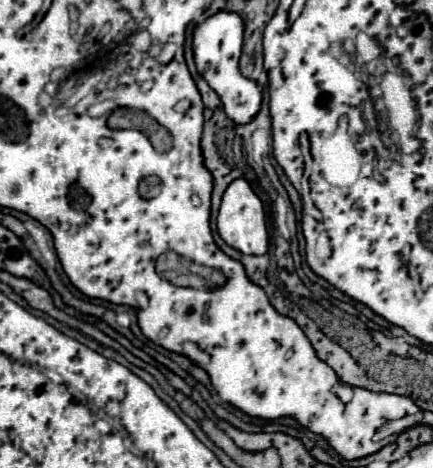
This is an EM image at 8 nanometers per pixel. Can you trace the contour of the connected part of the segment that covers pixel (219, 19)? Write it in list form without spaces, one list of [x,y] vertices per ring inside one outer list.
[[[218,12],[210,16],[208,20],[204,20],[194,30],[196,68],[202,74],[202,78],[208,82],[208,86],[220,96],[226,116],[238,126],[252,122],[262,104],[260,86],[254,80],[238,72],[238,58],[242,53],[243,34],[244,22],[238,14],[232,14],[232,12]]]

